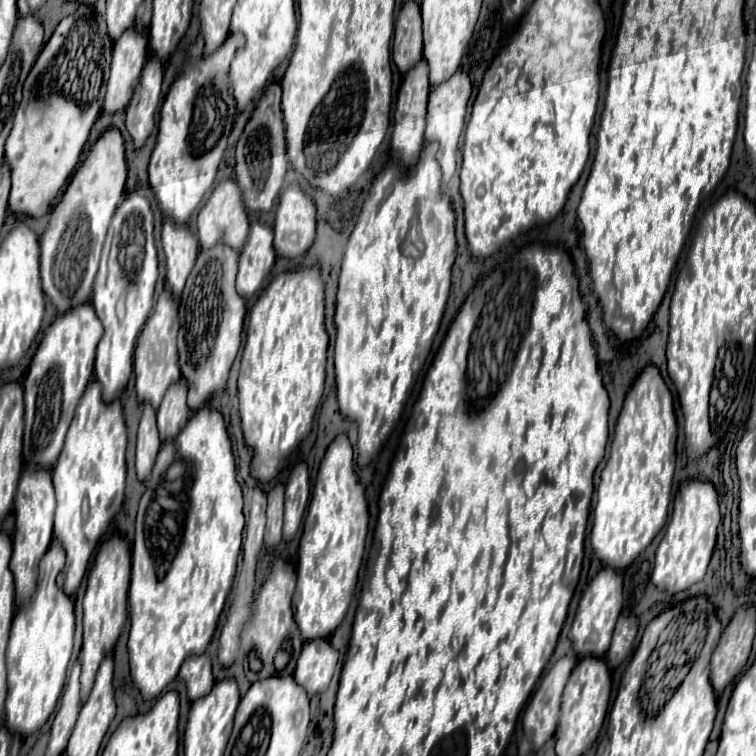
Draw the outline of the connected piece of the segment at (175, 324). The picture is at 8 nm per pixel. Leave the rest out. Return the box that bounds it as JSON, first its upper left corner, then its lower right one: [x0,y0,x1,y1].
[134,289,182,409]

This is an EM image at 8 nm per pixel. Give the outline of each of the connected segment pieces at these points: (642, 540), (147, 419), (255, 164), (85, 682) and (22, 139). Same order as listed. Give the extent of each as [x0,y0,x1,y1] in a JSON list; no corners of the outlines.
[[590,365,676,569],[136,403,162,481],[236,81,288,211],[80,537,130,703],[4,5,112,217]]

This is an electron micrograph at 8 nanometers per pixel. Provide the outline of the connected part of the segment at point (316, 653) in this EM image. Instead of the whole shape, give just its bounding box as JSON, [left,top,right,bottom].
[294,641,338,695]

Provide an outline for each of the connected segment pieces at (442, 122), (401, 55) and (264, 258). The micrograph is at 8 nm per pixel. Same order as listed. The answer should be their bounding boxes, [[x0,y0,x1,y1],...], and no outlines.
[[426,71,472,187],[392,1,422,73],[236,221,276,299]]

